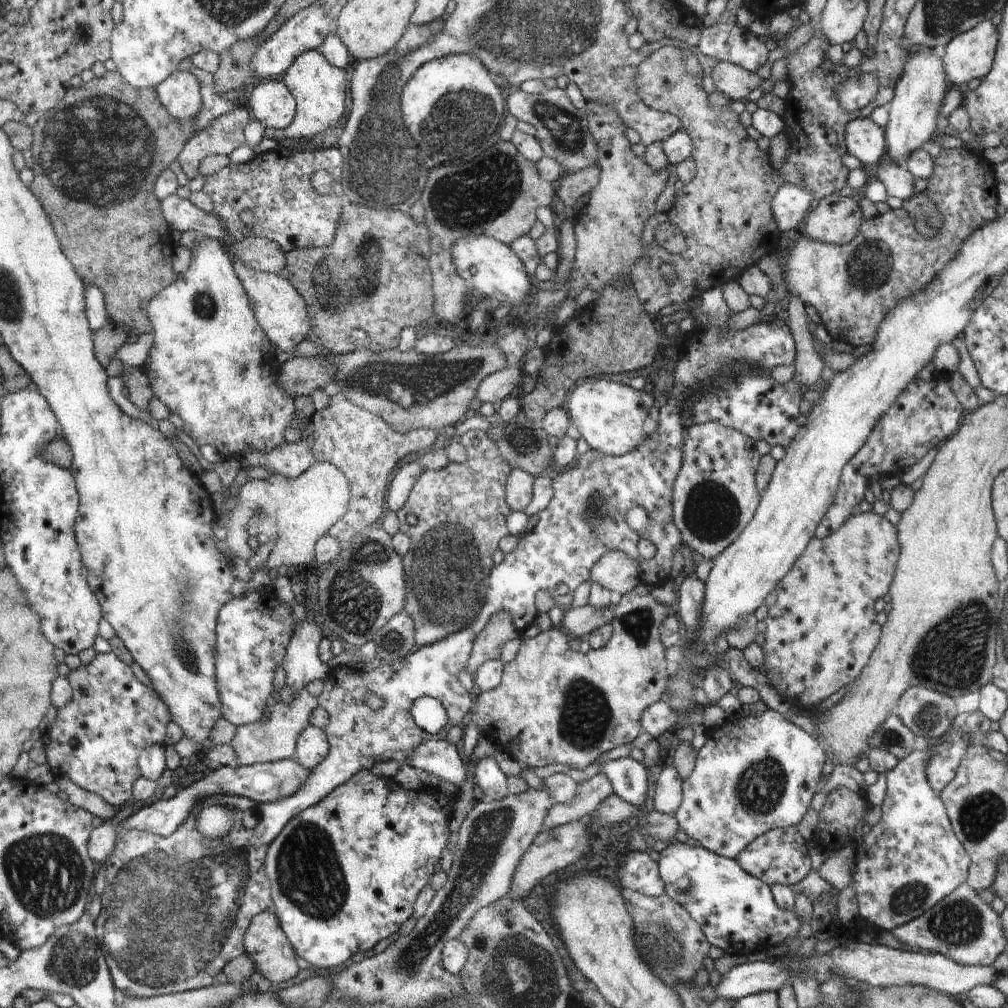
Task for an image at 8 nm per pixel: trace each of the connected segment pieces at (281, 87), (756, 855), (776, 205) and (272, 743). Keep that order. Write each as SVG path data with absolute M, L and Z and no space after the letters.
M257 80L249 99L243 101L243 103L250 107L250 110L254 113L252 118L268 128L285 129L296 118L296 97L289 91L289 87L285 84L284 80Z
M778 827L755 838L735 859L747 873L771 887L777 884L792 886L812 871L807 845L797 828Z
M782 183L772 202L773 217L780 232L799 231L814 203L808 189L792 183Z
M305 688L299 689L298 698L292 700L290 704L280 701L270 710L266 720L249 725L238 725L236 734L231 741L232 748L236 751L238 766L294 758L297 739L300 738L301 732L311 724L309 720L312 711L319 704L320 701L310 695L310 692L306 691Z

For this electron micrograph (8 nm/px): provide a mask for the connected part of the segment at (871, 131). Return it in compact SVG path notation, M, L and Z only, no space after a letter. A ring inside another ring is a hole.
M869 116L848 121L844 137L847 152L856 156L865 169L876 166L886 150L884 131Z

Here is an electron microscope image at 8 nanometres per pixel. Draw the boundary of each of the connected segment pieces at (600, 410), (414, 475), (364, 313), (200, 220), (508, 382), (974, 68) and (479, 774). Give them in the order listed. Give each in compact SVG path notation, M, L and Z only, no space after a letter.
M592 378L585 380L570 392L565 410L591 449L619 457L633 451L644 441L642 426L654 401L654 396L644 389L639 391L622 386L617 379Z
M417 460L404 464L398 469L398 472L395 472L389 488L388 503L390 509L397 512L399 508L404 506L412 487L416 484L417 478L422 474L423 470L423 466Z
M346 202L341 212L336 238L327 247L299 248L288 252L288 262L278 274L286 276L310 304L314 316L315 340L328 348L330 356L345 355L359 348L372 352L397 349L404 326L415 327L432 316L432 276L428 270L428 229L408 213L396 208L376 208Z
M172 195L162 201L166 220L170 226L181 233L186 230L195 230L198 235L222 240L228 232L221 219L213 212L198 209L188 199Z
M521 364L496 371L483 380L481 386L477 388L478 400L497 406L505 398L508 398L518 382L524 379L526 376L522 372Z
M982 21L950 40L942 60L951 82L964 89L970 80L988 75L998 43L998 28L991 21Z
M486 756L476 760L473 767L475 782L482 792L479 796L484 796L486 802L502 798L509 794L506 787L507 776L502 772L499 764L493 756Z

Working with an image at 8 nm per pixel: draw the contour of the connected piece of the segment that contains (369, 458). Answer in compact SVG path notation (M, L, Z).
M342 391L330 397L326 408L316 411L311 419L309 432L314 437L312 451L316 460L337 465L348 477L352 489L349 510L330 527L330 534L340 543L357 535L382 516L388 474L394 470L394 466L404 456L424 448L428 449L436 440L434 429L416 429L404 434L399 433L388 422L382 420L381 416L376 416L348 400Z

